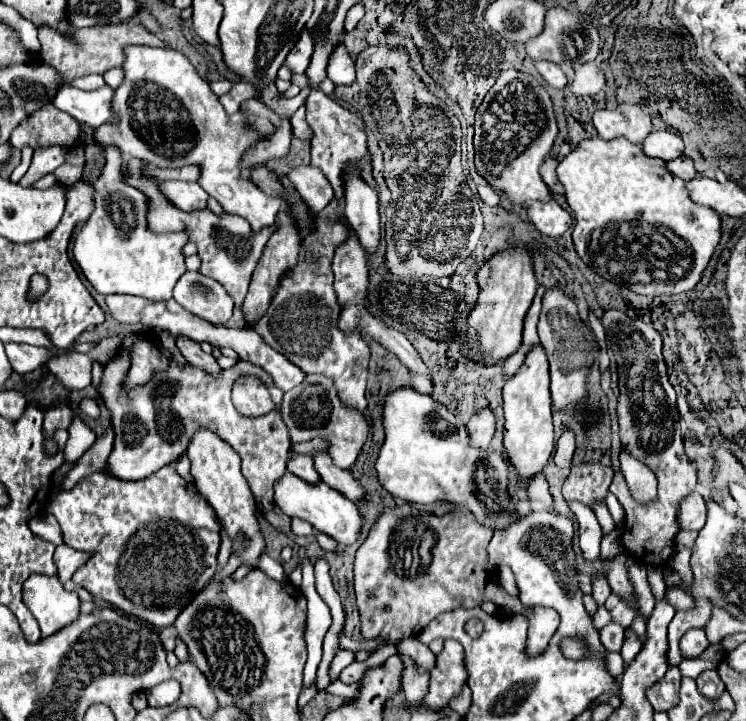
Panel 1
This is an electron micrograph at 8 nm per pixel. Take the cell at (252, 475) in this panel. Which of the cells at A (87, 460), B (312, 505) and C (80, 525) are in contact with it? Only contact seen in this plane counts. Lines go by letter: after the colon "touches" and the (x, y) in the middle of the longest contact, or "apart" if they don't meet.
A: touches (112, 447)
B: touches (273, 488)
C: touches (138, 479)

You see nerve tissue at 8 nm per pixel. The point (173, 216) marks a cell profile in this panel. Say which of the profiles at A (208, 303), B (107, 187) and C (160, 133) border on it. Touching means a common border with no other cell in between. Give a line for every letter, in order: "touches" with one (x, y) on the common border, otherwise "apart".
A: touches (219, 283)
B: touches (148, 211)
C: touches (248, 222)

